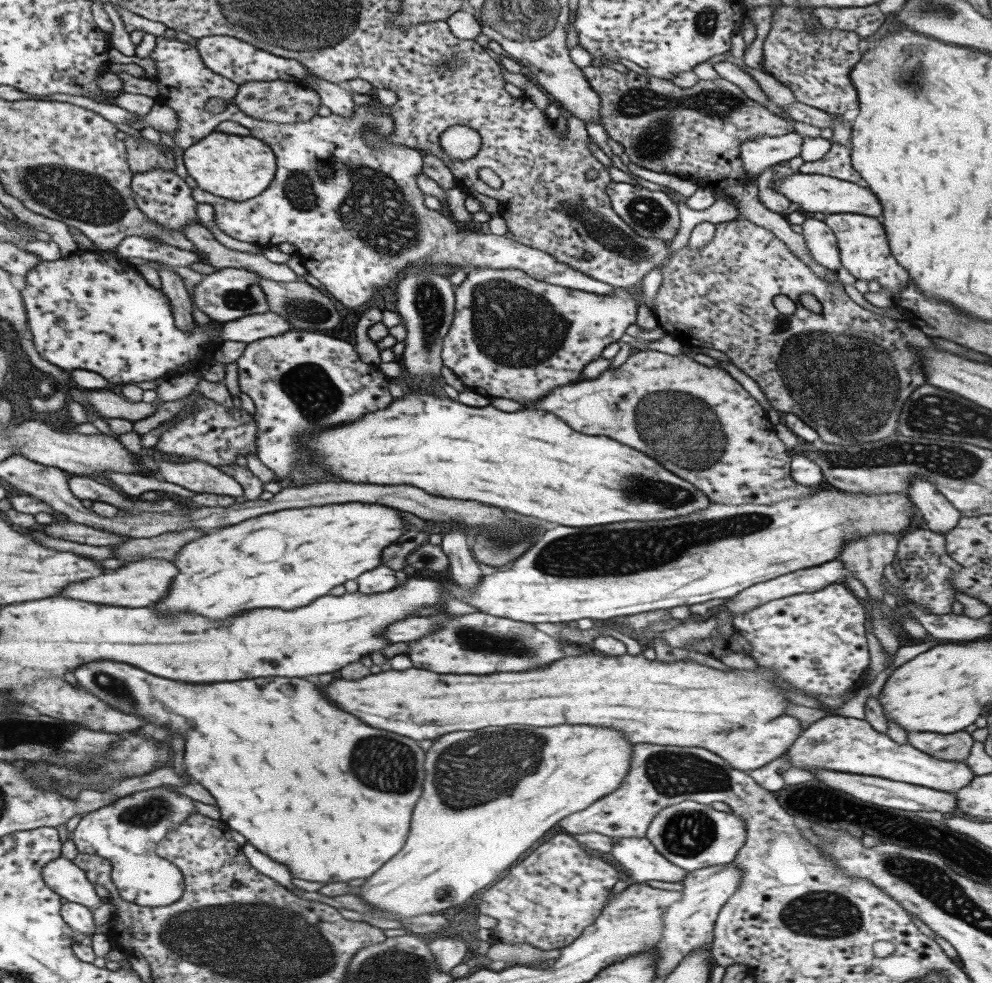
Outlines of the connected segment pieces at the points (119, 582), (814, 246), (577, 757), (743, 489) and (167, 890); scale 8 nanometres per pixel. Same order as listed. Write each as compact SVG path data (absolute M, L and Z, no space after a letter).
M147 558L138 561L124 563L124 566L114 570L108 570L106 574L100 574L96 578L88 578L84 582L76 582L66 586L60 596L84 600L92 604L104 604L104 606L124 606L124 608L144 608L150 606L150 602L158 602L162 596L166 596L166 584L172 585L172 579L178 575L178 568L173 561L161 558Z
M806 214L804 223L801 224L802 236L806 242L806 248L814 256L814 260L829 270L836 271L842 266L840 250L838 250L837 238L833 230L821 220Z
M590 726L482 728L476 732L448 732L433 741L426 752L422 798L411 813L408 838L400 852L374 872L357 894L382 912L377 918L402 921L464 904L478 890L496 882L520 854L531 850L532 844L564 817L588 808L618 789L630 769L634 745L618 732Z
M647 349L645 351L633 351L626 362L618 368L610 368L604 371L596 379L582 379L576 383L566 385L564 388L555 389L547 395L540 403L537 403L536 410L546 410L546 412L554 412L556 416L560 416L566 424L570 424L572 428L576 428L576 432L588 432L588 436L612 436L614 440L632 446L635 450L646 454L653 460L660 460L660 464L664 468L668 468L670 472L676 472L676 476L696 485L696 488L706 493L712 504L722 503L724 505L741 505L741 504L759 504L770 505L775 502L788 499L802 499L808 497L810 493L816 493L818 489L822 489L822 483L816 486L802 486L798 482L792 480L790 476L791 458L787 452L786 446L779 440L776 434L775 426L770 423L767 412L761 408L756 401L726 370L717 367L709 367L698 363L694 359L686 355L672 356L656 350Z
M154 787L119 798L108 806L98 808L78 822L72 833L72 840L79 853L102 856L111 866L110 878L126 902L136 905L162 907L177 902L185 890L182 871L174 863L158 856L157 844L169 830L178 828L190 814L197 812L190 797L167 787Z

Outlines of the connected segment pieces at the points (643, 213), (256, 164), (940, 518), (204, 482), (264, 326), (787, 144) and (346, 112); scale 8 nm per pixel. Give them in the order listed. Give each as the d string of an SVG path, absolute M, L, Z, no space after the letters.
M610 182L606 189L614 212L627 224L637 235L648 238L660 238L671 242L678 227L680 217L677 204L672 201L670 195L664 191L652 191L641 186L632 186L626 182Z
M216 130L184 149L183 161L200 189L238 203L264 192L276 172L276 156L264 141L252 135L236 136Z
M914 478L906 493L920 509L926 529L945 535L963 518L956 507L924 478Z
M158 460L158 470L162 480L178 484L199 493L212 493L224 496L244 496L242 485L215 466L200 461L170 462Z
M270 311L225 322L220 329L220 339L248 344L256 340L284 334L289 330L294 330L294 326L290 326L284 316Z
M796 131L782 136L762 135L746 139L740 145L742 168L754 184L766 173L766 168L800 156L802 135Z
M310 76L307 84L321 97L321 104L328 106L332 114L338 114L342 118L352 118L356 110L352 92L345 85L336 84L328 80L322 80L318 76Z

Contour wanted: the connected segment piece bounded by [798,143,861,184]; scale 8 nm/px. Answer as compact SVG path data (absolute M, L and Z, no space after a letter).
M831 143L830 149L821 159L804 161L798 172L823 174L855 184L860 184L861 180L860 173L851 164L851 147L836 143Z

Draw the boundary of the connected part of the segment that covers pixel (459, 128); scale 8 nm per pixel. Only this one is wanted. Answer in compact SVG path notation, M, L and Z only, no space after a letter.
M454 125L440 134L440 148L452 160L468 160L478 154L482 146L482 137L478 131L466 125Z

